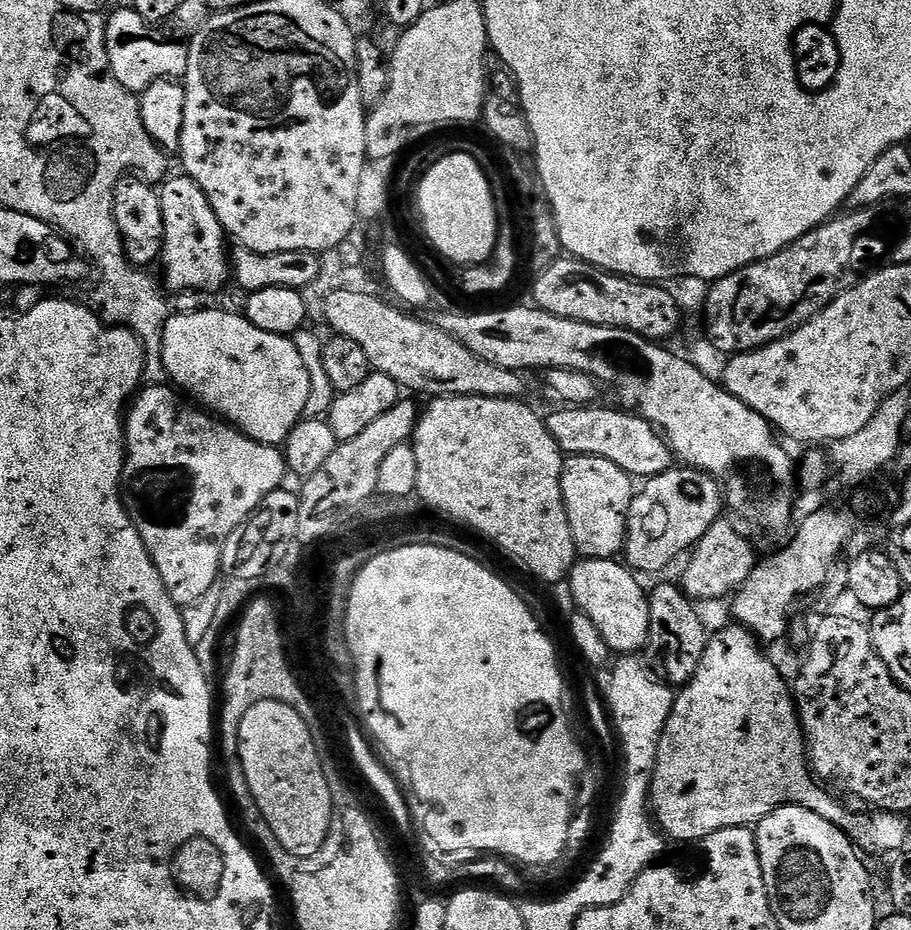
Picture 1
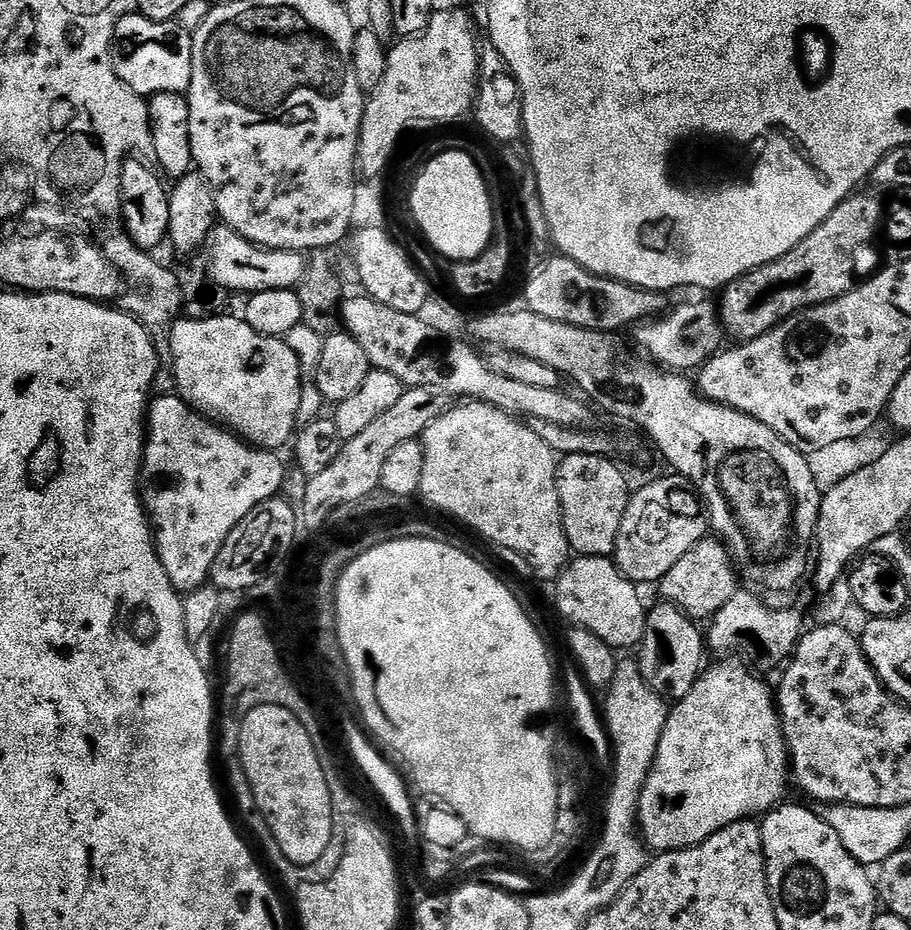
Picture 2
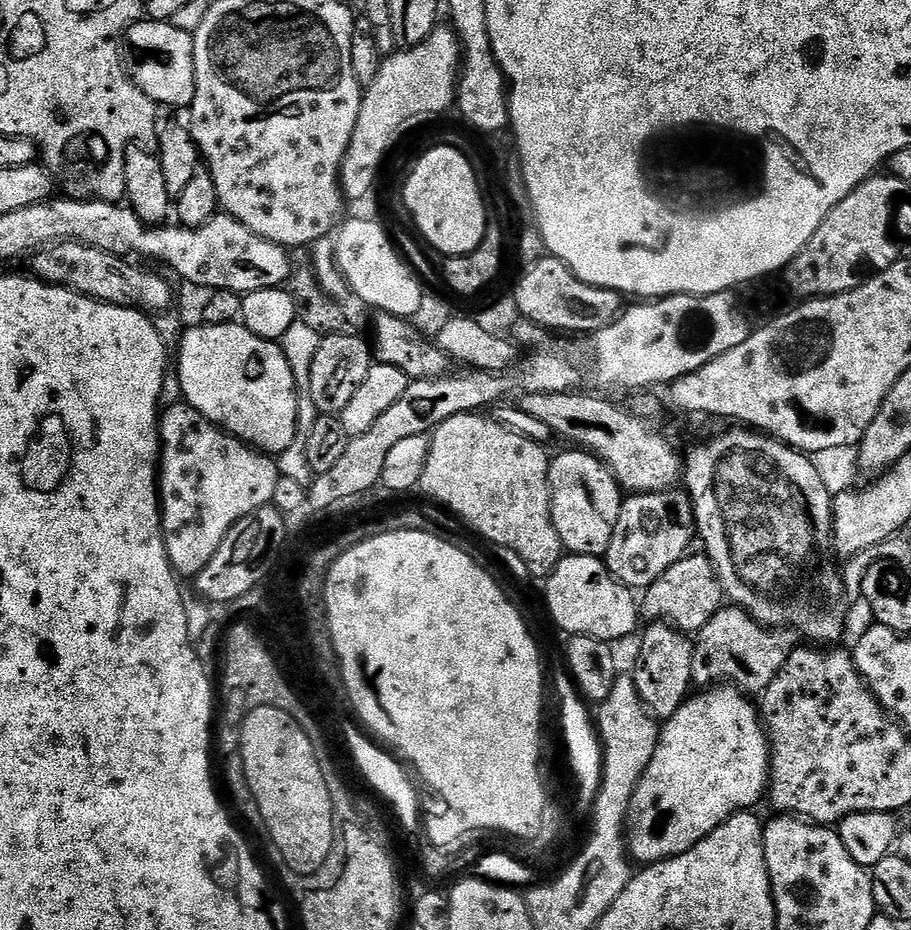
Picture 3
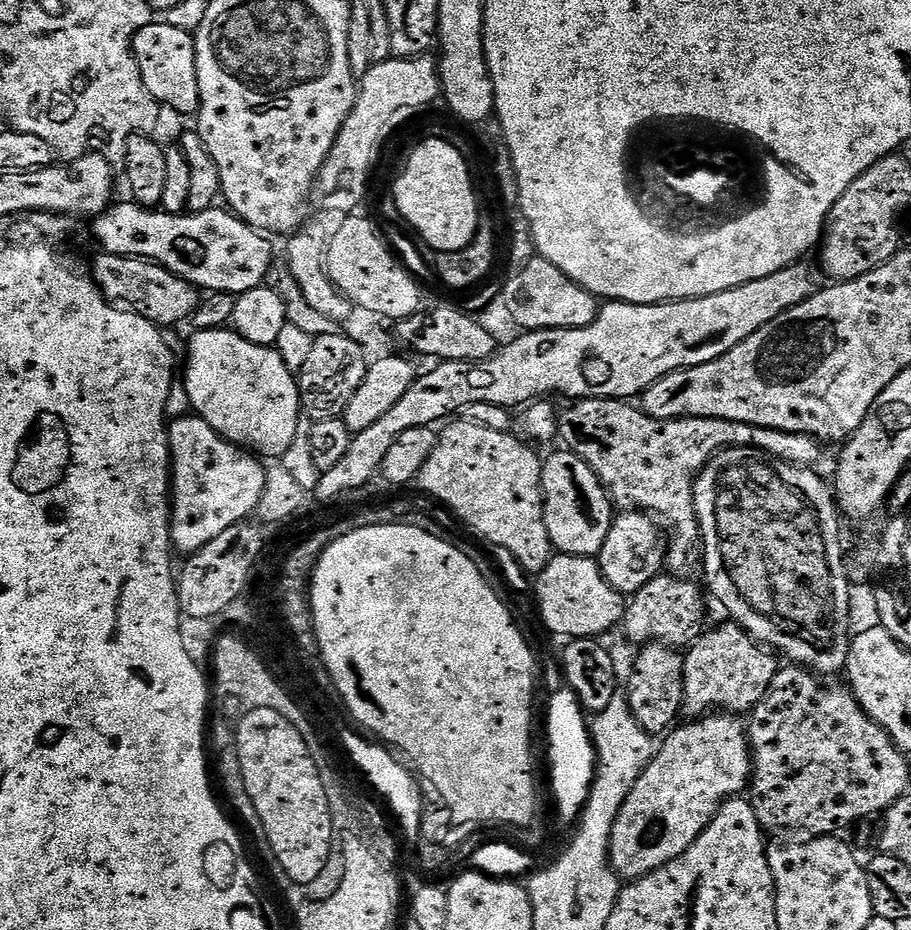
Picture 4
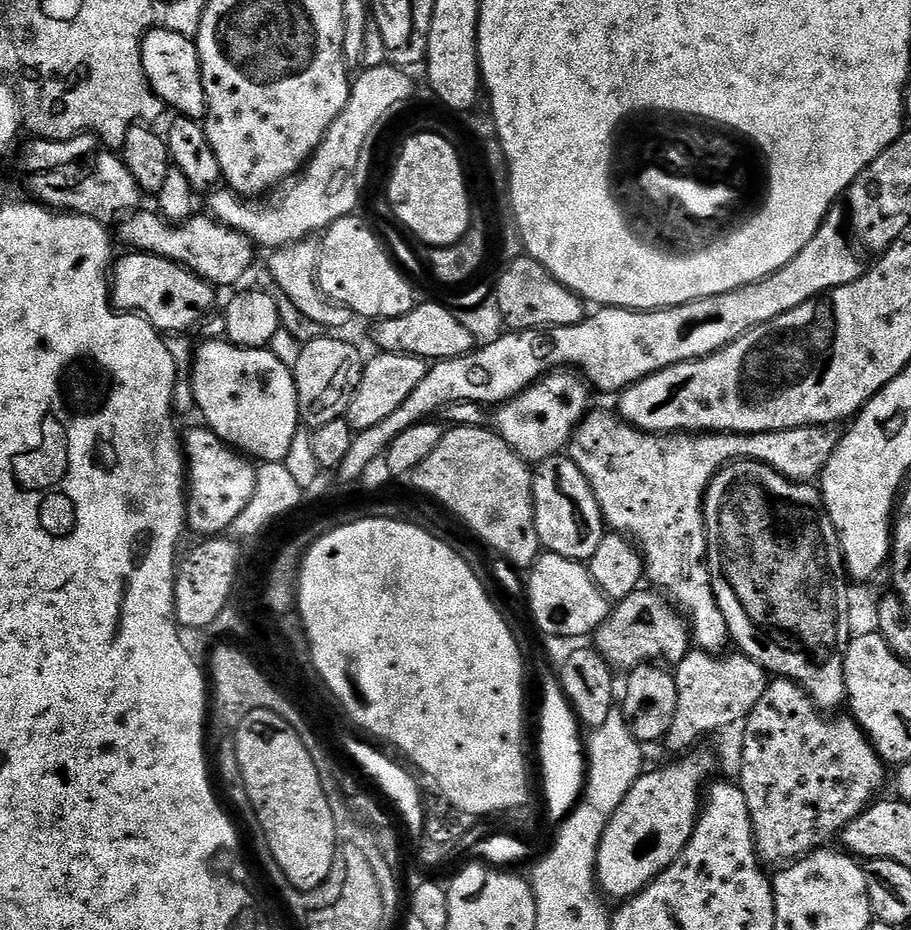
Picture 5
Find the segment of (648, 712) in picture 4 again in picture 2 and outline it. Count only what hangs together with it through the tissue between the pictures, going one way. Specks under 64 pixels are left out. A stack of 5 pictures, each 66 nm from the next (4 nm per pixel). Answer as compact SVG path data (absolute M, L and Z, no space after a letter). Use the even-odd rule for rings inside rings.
M659 603L653 608L651 605L647 613L644 636L638 645L638 663L642 678L646 678L648 685L664 697L665 701L675 702L686 698L686 694L694 690L694 682L701 678L702 669L705 667L706 636L701 625L691 616L687 616L678 605Z

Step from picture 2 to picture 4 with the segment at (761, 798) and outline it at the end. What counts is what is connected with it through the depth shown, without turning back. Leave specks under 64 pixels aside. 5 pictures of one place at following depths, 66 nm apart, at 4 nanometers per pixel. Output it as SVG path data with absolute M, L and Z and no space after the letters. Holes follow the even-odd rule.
M705 714L688 722L685 728L676 726L663 737L664 745L655 749L651 764L634 782L622 810L612 827L612 844L608 855L616 875L635 882L654 870L677 860L704 833L706 826L724 807L725 801L739 797L749 787L754 775L754 757L750 751L746 724L732 714Z

